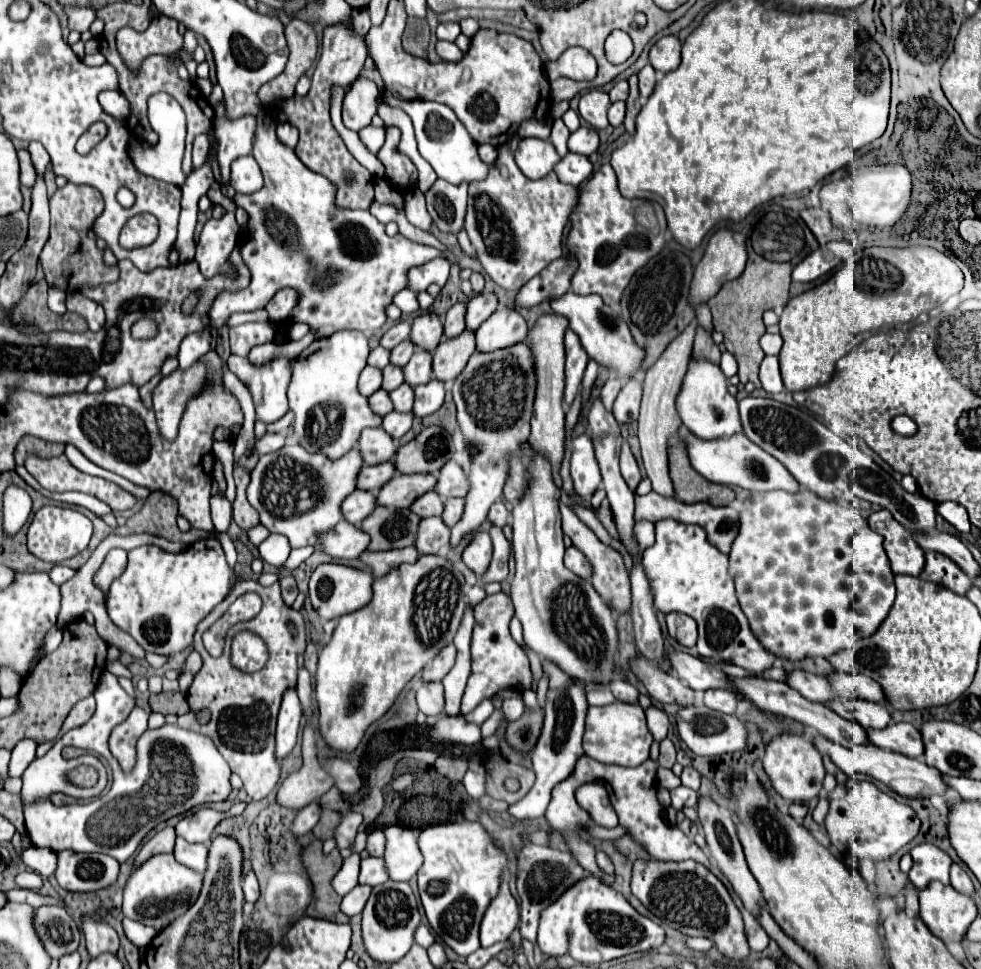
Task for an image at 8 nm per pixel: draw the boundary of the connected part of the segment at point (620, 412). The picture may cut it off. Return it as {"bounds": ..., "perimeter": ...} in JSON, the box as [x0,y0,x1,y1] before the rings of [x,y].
{"bounds":[614,380,642,422],"perimeter":[[[630,380],[626,386],[620,390],[616,402],[614,402],[614,418],[616,422],[632,422],[638,418],[640,412],[640,402],[642,402],[642,382],[640,380]]]}

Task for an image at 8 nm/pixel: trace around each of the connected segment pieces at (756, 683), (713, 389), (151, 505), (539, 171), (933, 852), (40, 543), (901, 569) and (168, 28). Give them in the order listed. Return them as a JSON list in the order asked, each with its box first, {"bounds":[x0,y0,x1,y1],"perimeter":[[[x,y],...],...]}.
[{"bounds":[734,678,868,748],"perimeter":[[[734,678],[734,684],[736,688],[760,710],[766,710],[766,712],[774,712],[778,716],[784,716],[784,718],[792,718],[796,722],[802,722],[806,726],[812,726],[818,730],[820,736],[832,740],[832,742],[838,742],[846,748],[852,748],[856,744],[866,744],[868,738],[866,738],[866,732],[860,724],[852,724],[850,720],[838,716],[836,712],[832,712],[830,708],[826,708],[824,704],[812,704],[808,702],[800,692],[792,690],[788,684],[784,682],[774,682],[774,680],[758,680],[758,678]]]},{"bounds":[676,358,742,440],"perimeter":[[[692,358],[690,368],[684,376],[682,390],[678,394],[676,408],[678,408],[678,414],[684,422],[684,426],[690,432],[694,432],[694,436],[700,436],[702,440],[720,440],[722,436],[742,434],[742,422],[738,416],[738,402],[726,390],[726,376],[722,374],[720,366],[714,366],[706,360]]]},{"bounds":[136,492,206,544],"perimeter":[[[152,492],[148,500],[144,502],[144,508],[136,514],[138,532],[148,532],[172,542],[186,542],[186,544],[198,542],[200,538],[206,536],[206,532],[196,530],[196,528],[188,532],[180,532],[180,528],[176,526],[176,514],[178,514],[178,504],[170,494]]]},{"bounds":[514,138,560,180],"perimeter":[[[538,138],[520,140],[514,156],[516,156],[518,168],[532,180],[544,178],[560,160],[550,140],[538,140]]]},{"bounds":[910,844,950,888],"perimeter":[[[920,844],[912,848],[912,860],[914,866],[910,870],[910,880],[916,888],[924,888],[932,880],[940,880],[944,884],[950,884],[948,870],[950,870],[950,856],[936,848],[934,844]]]},{"bounds":[28,505,92,564],"perimeter":[[[46,505],[34,514],[34,522],[30,524],[28,550],[44,562],[60,564],[80,554],[88,546],[90,536],[92,536],[92,522],[82,512],[66,506]]]},{"bounds":[868,510,924,576],"perimeter":[[[880,510],[870,514],[868,524],[874,532],[884,536],[884,550],[894,574],[918,576],[924,568],[924,550],[916,544],[910,530],[902,528],[890,512]]]},{"bounds":[116,14,184,74],"perimeter":[[[154,14],[150,28],[144,32],[132,32],[132,28],[126,26],[116,34],[118,52],[134,74],[140,72],[140,66],[148,56],[178,52],[182,44],[184,40],[178,32],[178,22],[162,14]]]}]

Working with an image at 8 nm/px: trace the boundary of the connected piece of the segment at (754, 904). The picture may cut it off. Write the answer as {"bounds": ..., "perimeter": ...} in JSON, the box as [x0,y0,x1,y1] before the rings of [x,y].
{"bounds":[696,796,764,916],"perimeter":[[[700,796],[696,810],[698,810],[698,818],[700,818],[700,824],[702,824],[706,842],[708,842],[708,858],[726,874],[726,878],[732,882],[734,890],[738,892],[740,900],[744,902],[744,906],[746,906],[754,916],[758,916],[760,906],[764,906],[764,898],[762,898],[762,892],[760,892],[760,886],[758,886],[756,878],[754,878],[752,872],[748,870],[748,864],[746,864],[746,860],[744,860],[744,852],[742,852],[742,844],[740,844],[740,840],[738,840],[736,826],[734,826],[734,822],[732,822],[732,818],[726,816],[724,810],[722,810],[710,796]]]}

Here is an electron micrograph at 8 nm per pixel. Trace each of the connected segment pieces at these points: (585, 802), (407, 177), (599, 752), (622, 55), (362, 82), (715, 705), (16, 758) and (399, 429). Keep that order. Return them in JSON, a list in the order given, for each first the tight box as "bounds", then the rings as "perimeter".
[{"bounds":[576,784,618,828],"perimeter":[[[584,784],[576,792],[578,804],[590,814],[590,818],[604,828],[616,828],[618,826],[618,816],[610,804],[608,792],[602,784]]]},{"bounds":[378,126,418,192],"perimeter":[[[396,126],[386,128],[386,142],[378,152],[378,160],[386,166],[388,182],[394,188],[404,192],[404,190],[410,190],[416,186],[418,170],[406,154],[398,152],[400,136],[400,128],[396,128]]]},{"bounds":[584,702,652,766],"perimeter":[[[614,702],[608,706],[590,706],[586,716],[586,732],[584,732],[584,752],[586,756],[602,762],[602,764],[616,764],[616,766],[640,766],[648,760],[652,734],[646,726],[644,710],[638,704]]]},{"bounds":[606,30,634,64],"perimeter":[[[614,30],[606,40],[608,40],[606,56],[608,56],[608,60],[612,64],[622,64],[622,62],[626,62],[632,56],[634,44],[632,44],[632,38],[626,32]]]},{"bounds":[342,76,382,132],"perimeter":[[[358,76],[358,80],[346,88],[344,108],[342,108],[344,126],[354,132],[362,130],[372,122],[380,104],[382,104],[382,98],[374,80]]]},{"bounds":[704,690,738,714],"perimeter":[[[706,690],[704,692],[704,704],[710,710],[718,710],[718,712],[724,712],[724,714],[734,714],[738,700],[728,690]]]},{"bounds":[9,740,36,777],"perimeter":[[[20,740],[12,750],[12,760],[9,764],[9,777],[21,777],[29,764],[36,758],[36,740]]]},{"bounds":[382,412,414,440],"perimeter":[[[390,412],[390,414],[384,416],[382,428],[386,428],[386,432],[390,436],[394,436],[396,440],[400,440],[412,428],[412,420],[414,420],[414,412],[406,412],[406,414]]]}]

